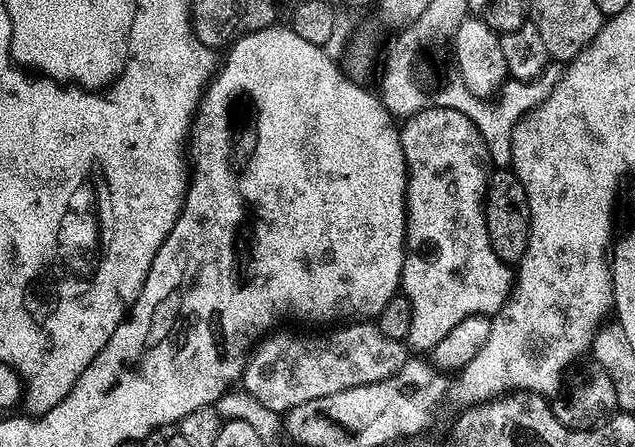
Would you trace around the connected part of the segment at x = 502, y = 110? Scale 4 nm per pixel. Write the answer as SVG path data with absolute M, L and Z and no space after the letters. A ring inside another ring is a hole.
M550 62L545 72L538 79L509 79L499 90L499 97L492 101L477 101L473 108L468 108L467 114L485 142L489 150L492 166L505 169L512 164L511 141L516 125L529 111L535 110L546 97L555 89L555 85L565 75L565 67L560 62ZM501 97L501 99L499 99ZM494 102L494 103L491 103Z

